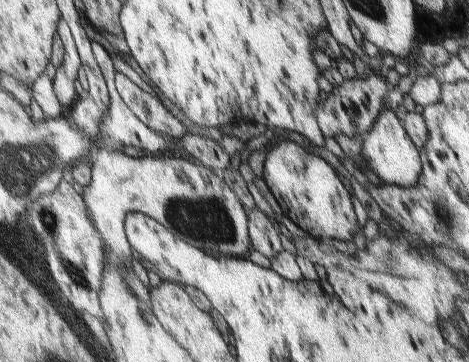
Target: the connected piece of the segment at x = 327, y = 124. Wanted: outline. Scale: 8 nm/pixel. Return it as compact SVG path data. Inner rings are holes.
M368 71L367 75L365 80L358 77L345 79L341 86L334 86L333 92L325 100L317 103L315 116L324 136L335 137L337 134L345 134L349 138L363 138L371 130L386 104L389 85L383 76L372 71Z

